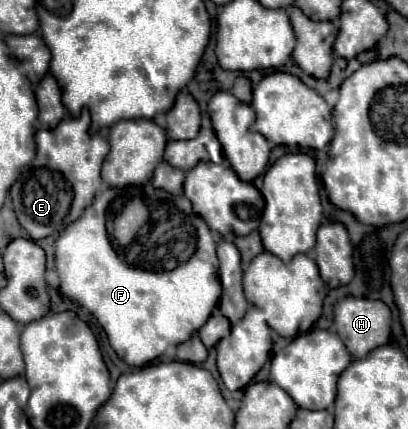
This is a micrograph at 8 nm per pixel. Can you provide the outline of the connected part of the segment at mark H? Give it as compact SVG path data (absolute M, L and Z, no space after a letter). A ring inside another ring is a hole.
M347 296L335 304L335 330L353 358L365 358L375 346L389 342L391 310L381 300Z

